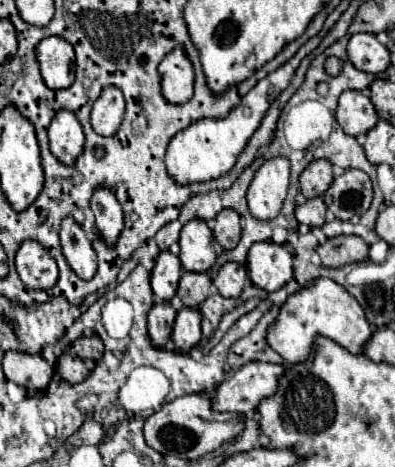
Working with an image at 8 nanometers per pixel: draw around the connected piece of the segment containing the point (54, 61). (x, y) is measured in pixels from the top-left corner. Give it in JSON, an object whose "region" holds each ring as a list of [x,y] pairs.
{"region":[[[47,36],[35,48],[41,76],[51,90],[61,90],[75,80],[75,50],[59,36]]]}

